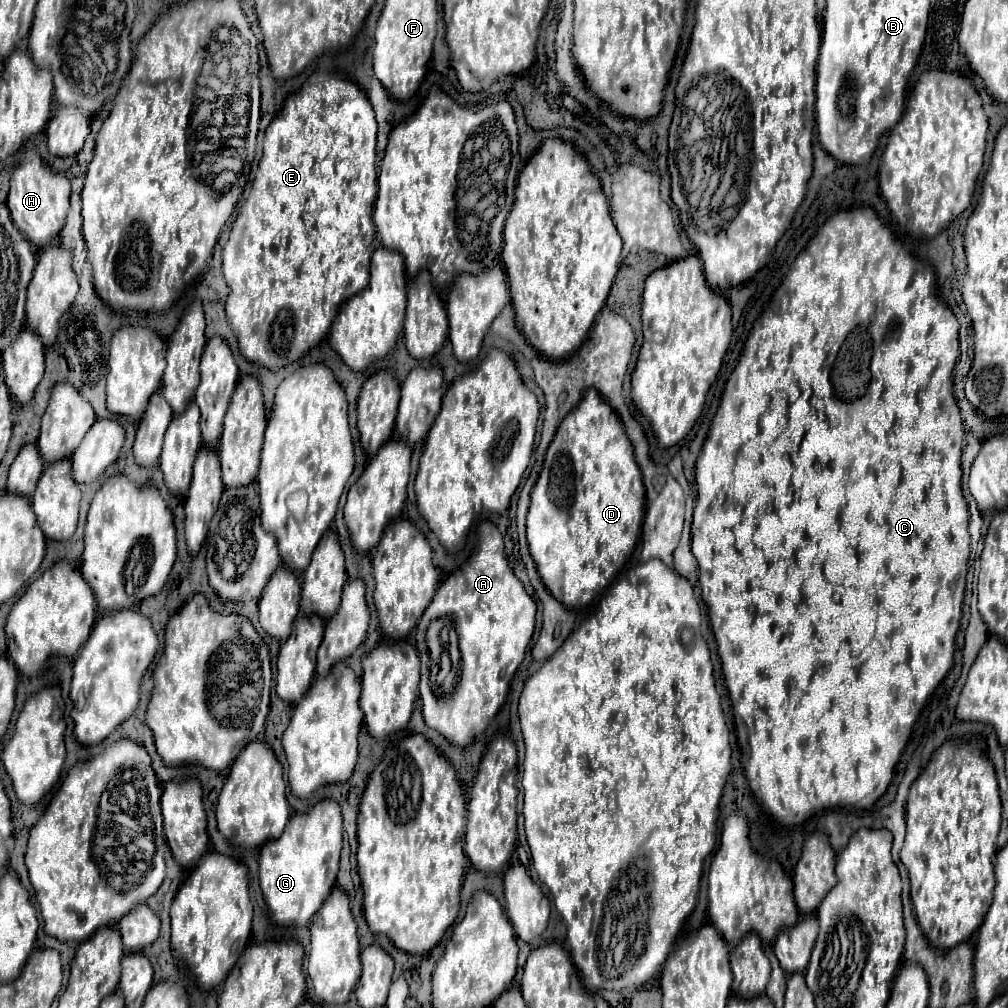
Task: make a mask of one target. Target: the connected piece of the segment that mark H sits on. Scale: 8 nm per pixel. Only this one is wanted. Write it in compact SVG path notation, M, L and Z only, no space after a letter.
M29 148L25 156L19 160L17 170L11 176L11 190L7 198L7 206L11 212L11 220L19 228L19 232L35 244L35 248L43 250L59 240L59 234L65 226L65 216L69 210L69 196L71 196L71 184L69 180L49 168L35 148Z

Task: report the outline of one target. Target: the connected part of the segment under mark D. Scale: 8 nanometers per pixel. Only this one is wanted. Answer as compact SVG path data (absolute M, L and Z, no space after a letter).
M585 392L579 408L563 420L551 448L545 454L543 470L531 492L527 514L527 542L541 580L549 592L567 608L577 608L599 598L613 576L627 562L641 536L645 518L645 488L641 470L633 456L633 446L615 410L595 392Z

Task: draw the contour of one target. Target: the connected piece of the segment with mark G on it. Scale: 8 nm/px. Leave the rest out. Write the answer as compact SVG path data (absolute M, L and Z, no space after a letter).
M333 800L315 804L307 814L291 816L283 836L261 848L259 882L269 906L271 920L277 926L309 926L315 912L329 898L341 856L341 812Z

